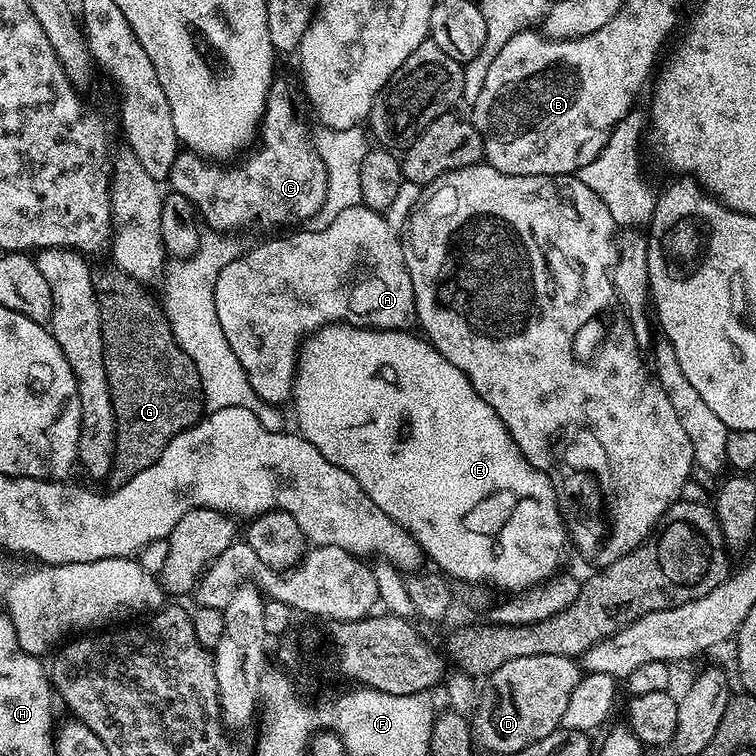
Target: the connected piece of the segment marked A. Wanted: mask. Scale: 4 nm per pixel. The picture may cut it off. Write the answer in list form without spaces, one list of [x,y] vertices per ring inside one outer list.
[[[355,204],[350,206],[350,210],[342,210],[342,214],[338,214],[338,218],[334,218],[334,222],[330,222],[330,226],[326,226],[322,230],[313,232],[305,230],[305,232],[296,232],[300,230],[292,230],[289,236],[276,236],[273,240],[268,240],[265,244],[260,244],[257,248],[245,251],[237,260],[230,262],[220,271],[218,278],[214,282],[214,310],[218,314],[218,322],[222,326],[222,334],[226,338],[226,342],[230,342],[230,350],[234,350],[234,358],[238,358],[238,362],[242,362],[242,370],[246,370],[246,378],[250,382],[250,386],[254,390],[254,394],[258,394],[258,398],[266,404],[283,405],[292,395],[292,384],[297,378],[296,365],[300,354],[300,347],[304,343],[306,337],[317,332],[318,329],[326,324],[334,324],[337,322],[347,322],[365,328],[390,328],[393,330],[404,330],[409,327],[408,323],[416,320],[416,299],[414,298],[414,286],[410,282],[410,274],[406,270],[406,262],[404,261],[404,246],[398,232],[388,225],[387,215],[375,212],[372,208],[367,208],[364,204]]]

